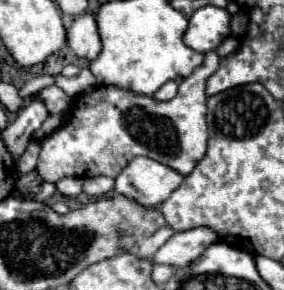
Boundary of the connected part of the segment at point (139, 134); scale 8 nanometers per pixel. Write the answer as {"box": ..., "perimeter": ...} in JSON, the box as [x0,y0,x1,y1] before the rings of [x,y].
{"box":[36,52,220,182],"perimeter":[[[208,52],[204,56],[202,66],[198,66],[186,80],[180,82],[176,98],[168,102],[156,102],[150,96],[138,96],[128,90],[120,90],[116,86],[98,86],[94,92],[80,96],[74,104],[70,114],[66,116],[66,122],[62,128],[54,130],[50,136],[42,140],[42,150],[38,158],[36,172],[44,182],[58,182],[64,176],[110,176],[116,178],[122,168],[136,156],[148,156],[152,160],[158,160],[172,170],[180,172],[182,176],[188,176],[194,166],[204,158],[206,154],[206,140],[208,140],[208,126],[206,126],[206,80],[218,70],[220,56],[216,52]]]}

